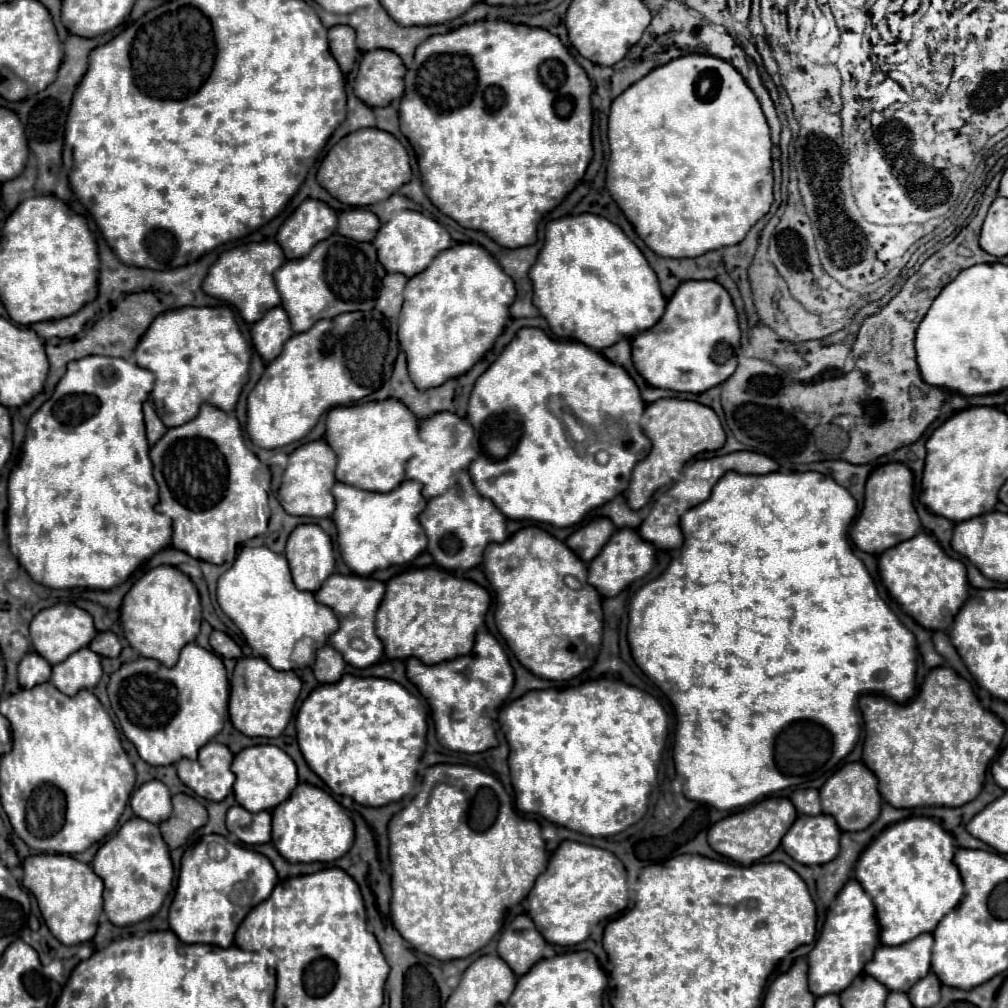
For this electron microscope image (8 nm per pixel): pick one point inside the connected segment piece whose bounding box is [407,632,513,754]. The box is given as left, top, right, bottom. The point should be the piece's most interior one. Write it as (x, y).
(464, 694)

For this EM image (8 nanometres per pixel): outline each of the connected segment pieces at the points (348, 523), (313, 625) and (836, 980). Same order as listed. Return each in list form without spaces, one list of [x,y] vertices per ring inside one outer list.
[[[405,480],[399,488],[379,494],[359,490],[337,482],[331,490],[335,498],[333,522],[337,526],[337,542],[345,564],[357,576],[371,576],[375,570],[385,570],[393,564],[407,564],[427,548],[427,536],[419,524],[419,514],[425,510],[427,500],[417,482]]]
[[[265,546],[241,548],[233,566],[217,582],[217,602],[241,630],[247,644],[281,672],[310,666],[315,650],[312,644],[304,642],[315,642],[315,648],[321,648],[339,628],[339,620],[327,606],[319,606],[313,594],[295,588],[285,556]]]
[[[851,880],[835,898],[835,904],[829,910],[823,930],[815,942],[815,948],[807,956],[809,990],[815,996],[843,992],[863,970],[863,966],[873,958],[877,946],[879,924],[875,918],[875,906],[869,894],[859,886],[859,882]]]

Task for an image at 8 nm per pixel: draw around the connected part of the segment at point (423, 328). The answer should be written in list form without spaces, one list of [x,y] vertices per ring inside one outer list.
[[[455,244],[455,246],[447,248],[447,250],[443,250],[441,254],[437,254],[435,260],[431,262],[431,266],[429,266],[427,270],[423,270],[423,272],[417,274],[417,276],[413,276],[413,278],[407,282],[407,290],[403,292],[403,298],[405,298],[405,300],[403,300],[403,310],[401,310],[401,314],[399,314],[399,332],[397,332],[397,334],[399,334],[399,344],[401,344],[401,348],[403,348],[405,356],[407,356],[407,370],[409,370],[409,374],[411,374],[411,380],[413,380],[415,388],[417,388],[417,390],[429,390],[429,388],[441,386],[443,382],[447,382],[447,380],[451,380],[451,378],[457,378],[457,376],[469,372],[469,370],[473,368],[473,364],[477,364],[477,362],[491,350],[491,346],[495,344],[497,336],[503,332],[503,328],[505,328],[505,324],[507,324],[507,318],[509,318],[509,306],[513,304],[515,294],[517,294],[517,292],[515,292],[513,280],[503,272],[503,268],[497,264],[497,260],[495,260],[483,246],[479,246],[479,244]]]

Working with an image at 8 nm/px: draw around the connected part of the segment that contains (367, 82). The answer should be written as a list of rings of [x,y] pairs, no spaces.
[[[371,50],[363,54],[363,60],[359,62],[359,72],[355,80],[355,96],[363,100],[367,106],[389,106],[395,98],[403,96],[403,78],[407,68],[403,66],[401,58],[391,50]]]

